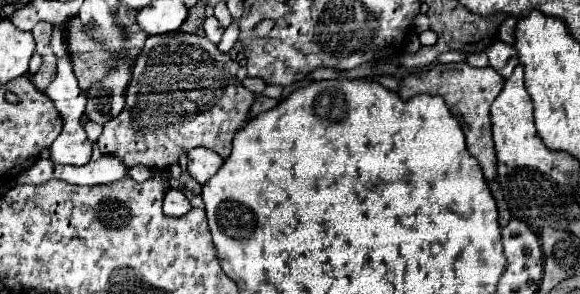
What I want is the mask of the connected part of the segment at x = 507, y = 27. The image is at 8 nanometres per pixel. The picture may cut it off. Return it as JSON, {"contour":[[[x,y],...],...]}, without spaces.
{"contour":[[[507,17],[503,23],[501,23],[501,29],[499,29],[499,39],[513,45],[513,25],[517,25],[517,19],[513,17]]]}

